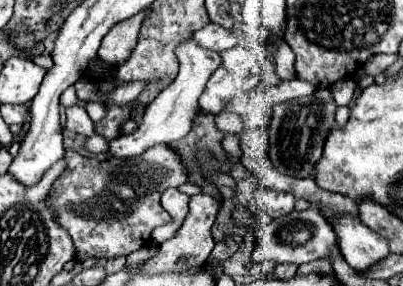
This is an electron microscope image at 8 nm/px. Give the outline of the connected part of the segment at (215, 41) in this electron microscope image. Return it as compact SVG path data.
M207 24L205 28L201 28L199 32L193 34L193 40L199 46L209 48L213 52L223 52L237 44L237 38L227 28L219 26L219 24Z

